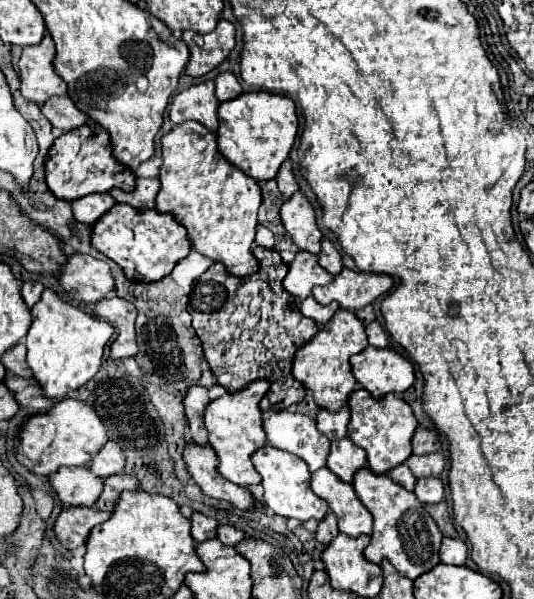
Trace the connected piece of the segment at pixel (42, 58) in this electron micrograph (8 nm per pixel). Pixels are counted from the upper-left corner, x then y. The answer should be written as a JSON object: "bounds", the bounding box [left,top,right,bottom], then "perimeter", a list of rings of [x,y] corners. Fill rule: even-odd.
{"bounds":[19,34,67,104],"perimeter":[[[45,34],[39,46],[23,48],[19,60],[19,78],[21,78],[21,94],[27,100],[43,104],[51,96],[67,94],[67,84],[63,82],[61,76],[55,74],[53,58],[55,58],[55,42],[51,34]]]}

